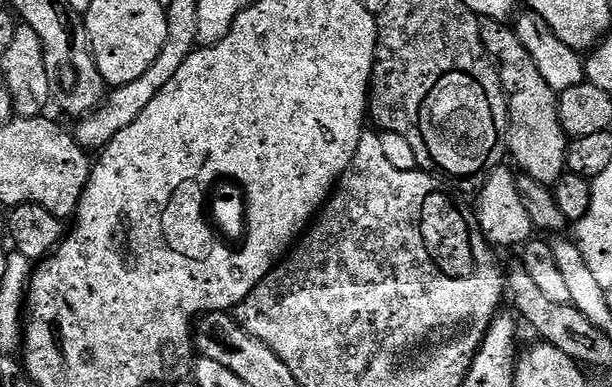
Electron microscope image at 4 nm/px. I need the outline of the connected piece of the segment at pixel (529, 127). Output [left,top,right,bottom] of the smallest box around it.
[481,19,571,185]

